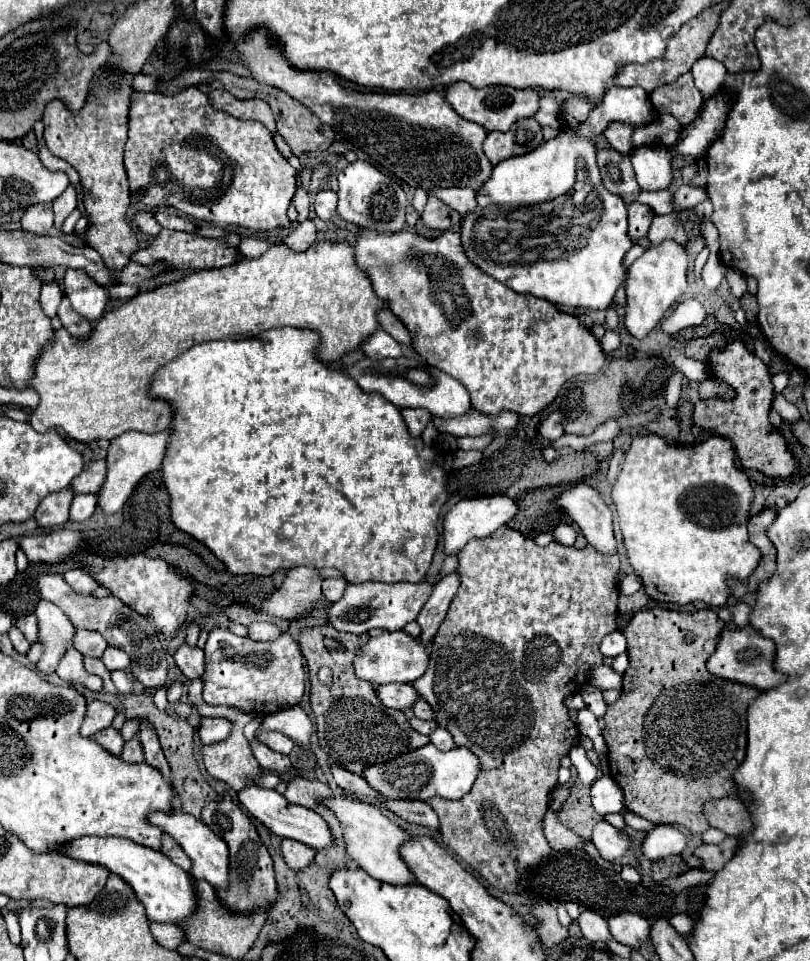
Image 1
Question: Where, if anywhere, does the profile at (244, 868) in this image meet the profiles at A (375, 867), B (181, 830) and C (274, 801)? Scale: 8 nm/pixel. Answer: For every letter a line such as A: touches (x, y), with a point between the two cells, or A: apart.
A: apart
B: touches (227, 849)
C: touches (245, 811)

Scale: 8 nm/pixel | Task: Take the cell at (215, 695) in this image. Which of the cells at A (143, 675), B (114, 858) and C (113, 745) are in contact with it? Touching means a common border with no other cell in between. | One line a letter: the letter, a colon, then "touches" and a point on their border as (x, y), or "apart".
A: apart
B: apart
C: apart

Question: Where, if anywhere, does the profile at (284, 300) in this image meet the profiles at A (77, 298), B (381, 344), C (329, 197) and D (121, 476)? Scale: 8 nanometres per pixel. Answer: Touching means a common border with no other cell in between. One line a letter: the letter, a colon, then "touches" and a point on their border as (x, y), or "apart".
A: touches (101, 316)
B: touches (366, 337)
C: apart
D: touches (140, 432)

